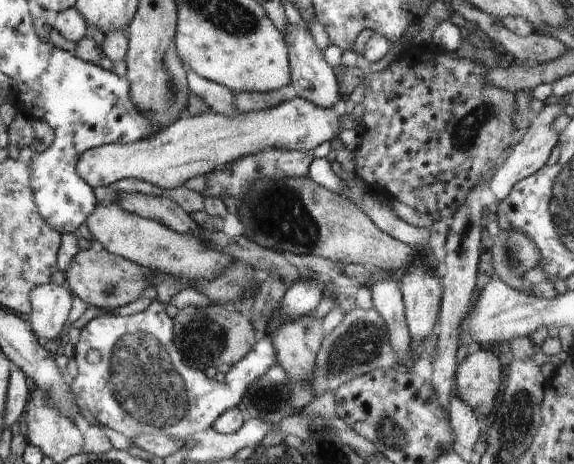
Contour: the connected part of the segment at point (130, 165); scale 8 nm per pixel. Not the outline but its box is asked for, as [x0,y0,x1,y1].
[76,98,341,190]

